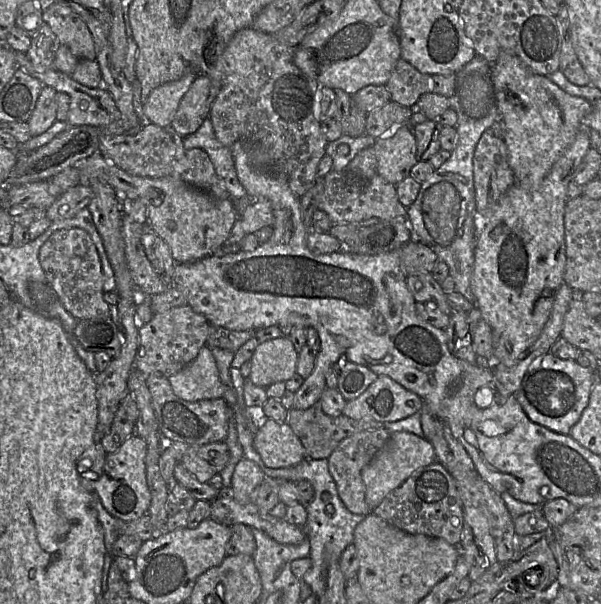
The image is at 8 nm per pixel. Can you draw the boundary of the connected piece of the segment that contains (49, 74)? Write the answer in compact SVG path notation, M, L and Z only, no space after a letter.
M16 52L16 63L19 69L22 69L30 76L39 80L44 86L50 86L57 92L66 93L69 96L69 110L67 115L67 124L69 127L90 125L94 127L105 127L110 123L120 119L120 112L111 97L110 93L102 86L90 88L84 86L71 78L70 75L59 72L55 69L48 69L44 72L37 72L25 53Z

